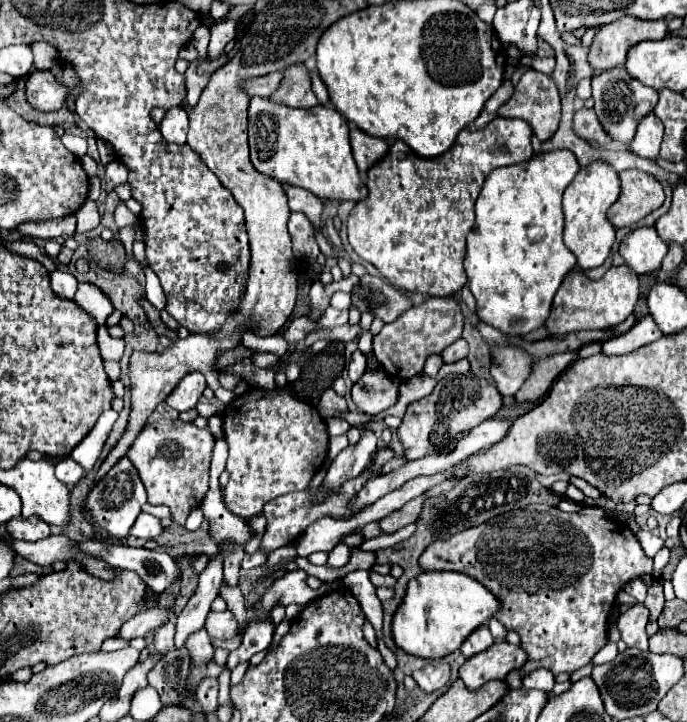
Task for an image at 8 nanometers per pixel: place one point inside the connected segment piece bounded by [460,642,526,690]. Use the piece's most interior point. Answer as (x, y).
(494, 664)

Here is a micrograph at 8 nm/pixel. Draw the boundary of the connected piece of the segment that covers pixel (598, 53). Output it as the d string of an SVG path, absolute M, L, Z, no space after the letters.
M620 18L618 22L598 28L590 46L588 62L594 70L610 70L624 66L630 46L642 40L662 40L668 32L666 20L642 22L640 18Z

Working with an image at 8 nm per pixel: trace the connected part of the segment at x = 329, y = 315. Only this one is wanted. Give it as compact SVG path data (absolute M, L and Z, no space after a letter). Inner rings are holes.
M328 308L328 310L324 312L324 318L316 324L314 330L318 330L318 328L342 326L342 324L348 324L348 310L332 310L332 308Z

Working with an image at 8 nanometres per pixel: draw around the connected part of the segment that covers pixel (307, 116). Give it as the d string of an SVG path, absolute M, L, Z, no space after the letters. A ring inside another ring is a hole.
M254 96L248 110L248 142L252 164L266 176L300 186L322 200L362 200L368 194L350 150L348 120L332 106L302 110Z

